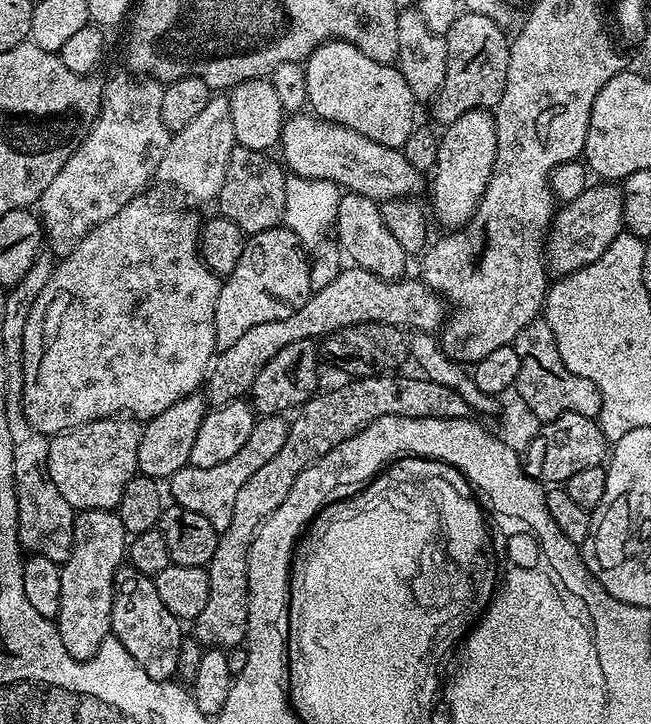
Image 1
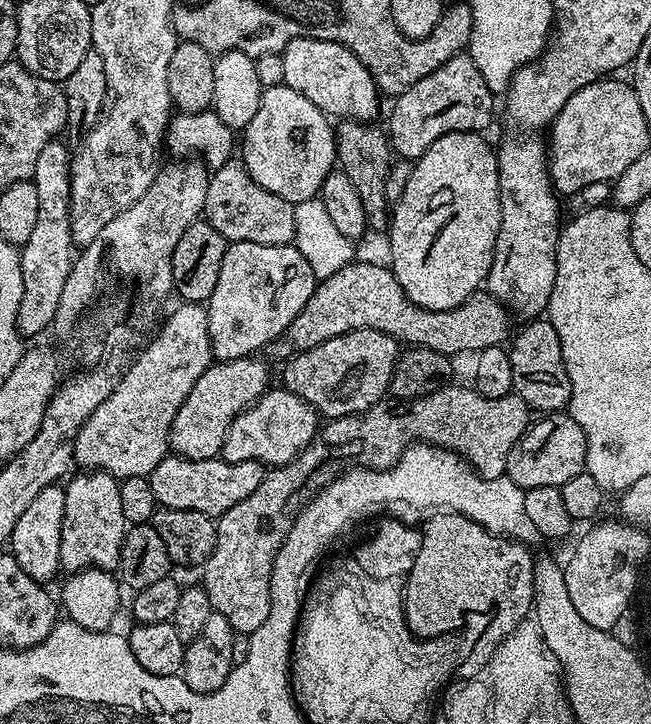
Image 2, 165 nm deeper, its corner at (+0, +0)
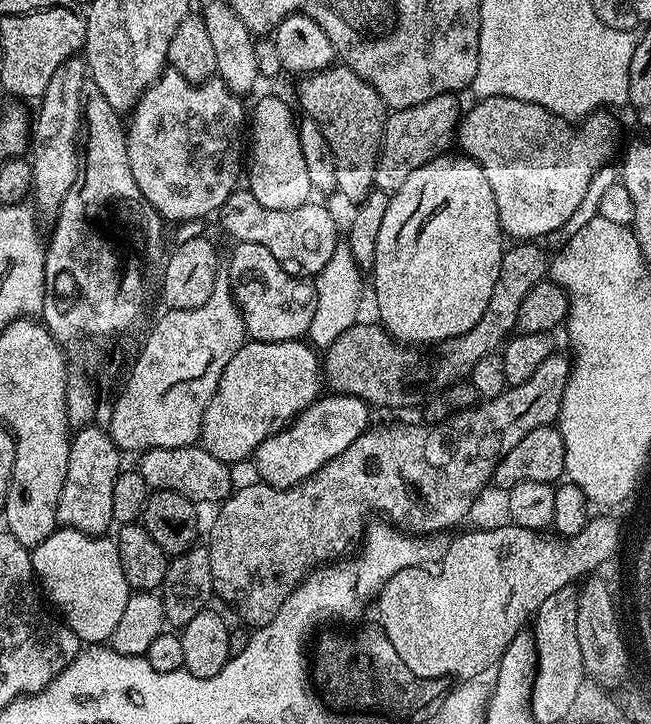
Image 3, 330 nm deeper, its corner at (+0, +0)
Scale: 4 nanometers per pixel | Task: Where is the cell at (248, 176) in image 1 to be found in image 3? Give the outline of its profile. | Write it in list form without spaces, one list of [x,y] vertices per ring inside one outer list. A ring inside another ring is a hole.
[[[237,190],[226,198],[220,208],[218,219],[220,224],[233,236],[233,241],[245,244],[254,242],[254,246],[262,246],[278,258],[284,268],[292,264],[303,277],[314,278],[334,258],[334,250],[341,243],[342,232],[336,229],[336,220],[328,208],[317,202],[309,202],[294,210],[270,210],[254,198],[247,190]]]

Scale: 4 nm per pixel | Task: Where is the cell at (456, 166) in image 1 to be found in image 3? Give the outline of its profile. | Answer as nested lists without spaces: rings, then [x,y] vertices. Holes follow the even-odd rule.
[[[445,154],[436,157],[429,164],[415,168],[406,178],[406,182],[397,192],[391,193],[389,210],[386,211],[386,218],[382,221],[382,228],[378,233],[377,254],[374,255],[374,264],[370,271],[370,292],[376,295],[376,312],[379,323],[393,340],[405,346],[420,346],[416,344],[443,345],[446,340],[453,340],[478,326],[478,322],[486,314],[486,306],[490,306],[490,294],[494,294],[494,286],[500,277],[500,267],[504,265],[504,253],[506,251],[506,237],[503,228],[500,227],[498,218],[498,202],[494,202],[494,190],[490,190],[490,181],[482,170],[472,160],[463,154]]]

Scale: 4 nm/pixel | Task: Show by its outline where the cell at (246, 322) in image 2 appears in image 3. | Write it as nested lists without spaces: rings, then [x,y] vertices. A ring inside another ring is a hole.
[[[254,242],[237,243],[235,247],[232,258],[226,262],[226,279],[244,319],[245,333],[251,339],[266,342],[307,337],[310,318],[314,318],[316,305],[315,283],[281,266],[278,258],[270,254],[270,250],[254,246]]]

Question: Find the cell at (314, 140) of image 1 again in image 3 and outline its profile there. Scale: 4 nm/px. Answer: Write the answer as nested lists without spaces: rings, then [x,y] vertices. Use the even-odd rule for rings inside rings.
[[[264,96],[256,104],[256,109],[251,109],[250,112],[250,152],[252,148],[252,161],[247,161],[246,164],[246,180],[248,176],[248,184],[246,184],[247,191],[254,194],[254,198],[258,198],[258,202],[262,202],[262,206],[266,206],[270,210],[294,210],[302,206],[303,204],[309,203],[313,199],[314,189],[310,186],[310,174],[306,171],[306,162],[302,158],[302,146],[298,144],[298,130],[296,125],[298,123],[297,117],[292,117],[292,112],[279,100],[276,96]]]

